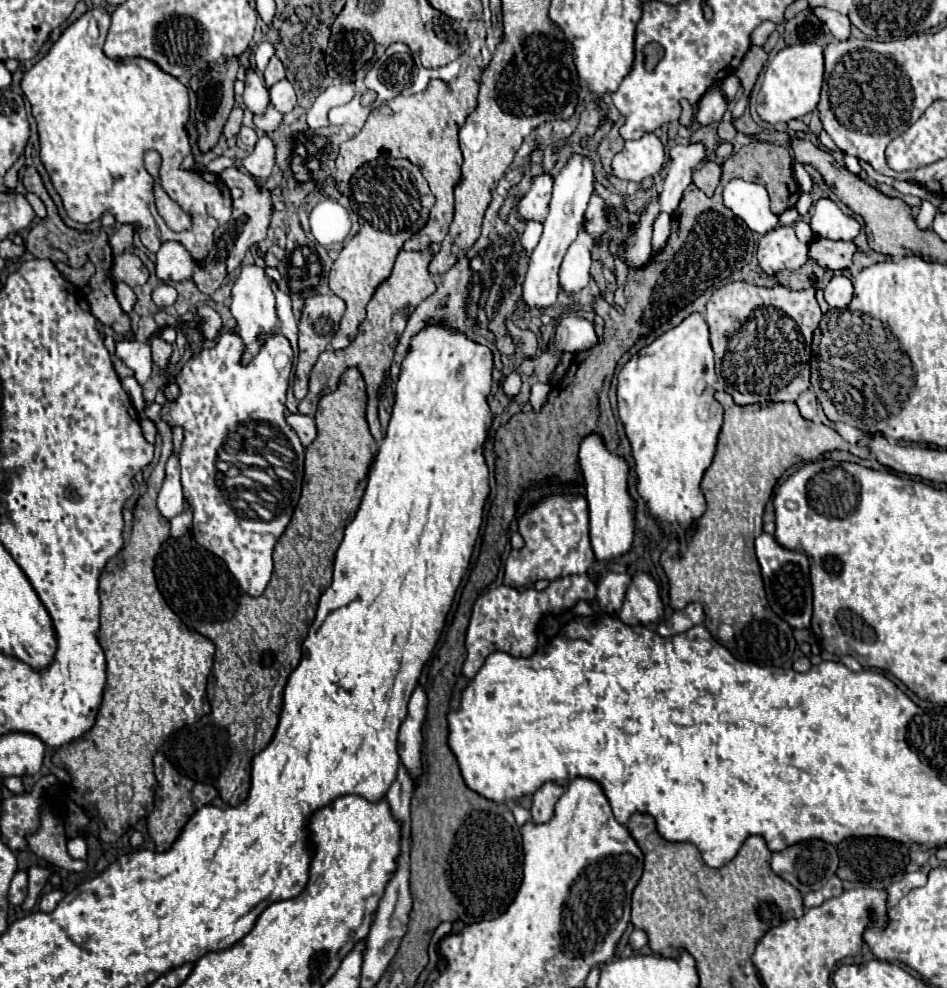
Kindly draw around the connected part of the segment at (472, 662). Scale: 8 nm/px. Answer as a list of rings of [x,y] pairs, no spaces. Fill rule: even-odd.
[[[605,572],[597,578],[589,574],[573,574],[553,580],[543,592],[535,588],[527,590],[515,590],[509,586],[499,586],[495,590],[489,590],[481,598],[477,598],[469,628],[467,628],[467,660],[463,664],[463,674],[467,680],[473,680],[475,674],[485,664],[487,656],[493,652],[507,652],[515,658],[531,658],[537,652],[539,636],[537,628],[541,620],[547,614],[563,614],[571,610],[579,600],[597,604],[603,614],[619,614],[621,602],[625,598],[625,586],[629,586],[629,574],[617,574],[617,572]]]

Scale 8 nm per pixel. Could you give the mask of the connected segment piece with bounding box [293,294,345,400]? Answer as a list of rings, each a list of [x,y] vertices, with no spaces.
[[[317,294],[305,300],[301,320],[299,320],[299,356],[297,356],[297,366],[295,366],[295,382],[293,382],[293,392],[297,400],[303,400],[307,390],[309,390],[309,374],[323,350],[329,348],[331,338],[335,336],[341,316],[345,312],[345,302],[335,296],[335,294]]]

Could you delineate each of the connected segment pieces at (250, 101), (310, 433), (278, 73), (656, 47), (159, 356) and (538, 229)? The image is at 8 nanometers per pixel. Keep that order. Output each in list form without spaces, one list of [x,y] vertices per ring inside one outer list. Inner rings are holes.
[[[251,66],[245,70],[243,100],[245,100],[247,108],[253,114],[263,114],[265,108],[269,106],[269,90],[267,90],[267,86],[261,82],[261,78],[257,76],[257,72]]]
[[[287,414],[287,422],[297,432],[297,436],[301,438],[301,444],[305,448],[315,440],[317,428],[315,428],[315,420],[311,416],[305,416],[305,414]]]
[[[273,56],[273,58],[269,60],[263,76],[265,76],[267,86],[273,86],[275,82],[279,82],[279,80],[285,78],[285,68],[283,68],[283,64],[281,64],[281,60],[279,60],[277,56]]]
[[[650,43],[644,48],[645,52],[645,68],[652,71],[664,54],[664,49],[657,43]]]
[[[159,334],[151,340],[151,348],[153,348],[153,364],[159,366],[161,370],[169,370],[169,362],[171,362],[171,346],[165,344],[163,340],[159,340]]]
[[[531,220],[527,222],[527,228],[523,232],[523,238],[521,238],[521,244],[525,246],[525,250],[531,254],[533,248],[537,246],[539,238],[541,238],[541,232],[543,232],[543,224],[537,222],[537,220]]]

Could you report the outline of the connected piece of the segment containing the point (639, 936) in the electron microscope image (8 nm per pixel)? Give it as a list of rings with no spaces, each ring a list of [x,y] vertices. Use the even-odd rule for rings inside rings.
[[[633,930],[633,934],[629,936],[629,944],[635,952],[639,952],[643,946],[647,946],[647,942],[649,940],[647,940],[647,934],[643,930]]]

